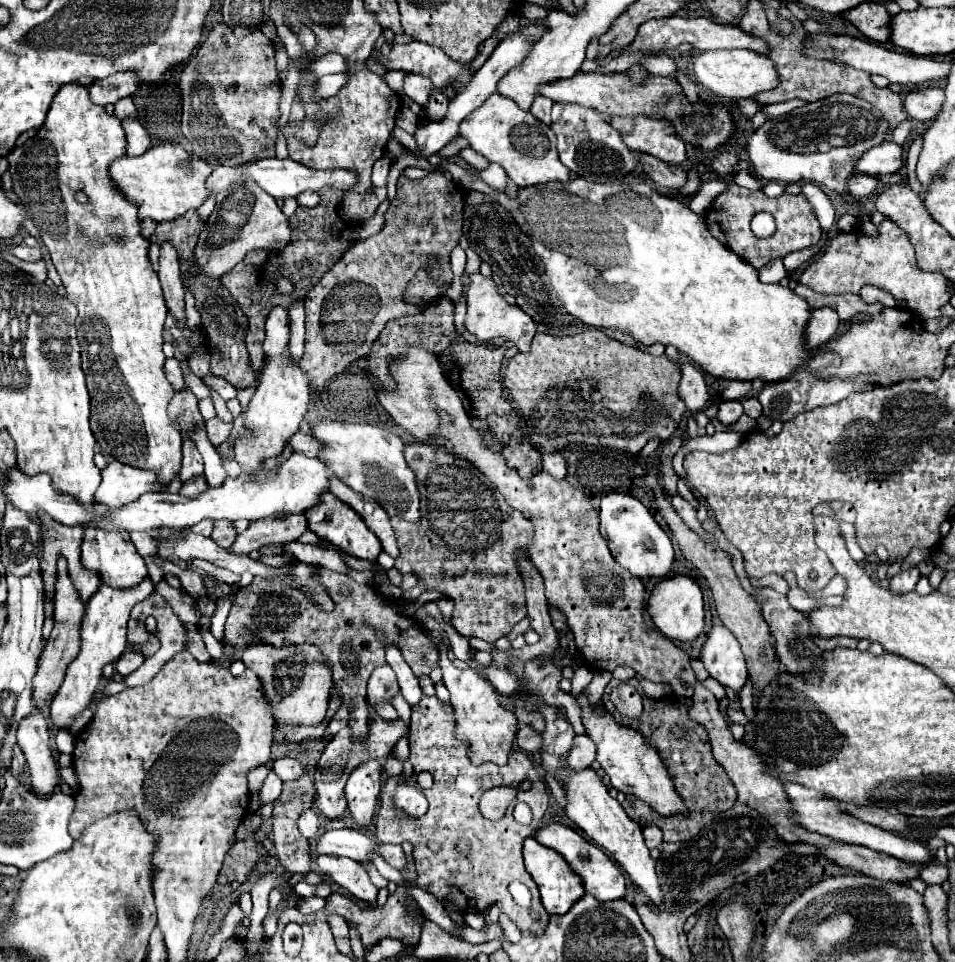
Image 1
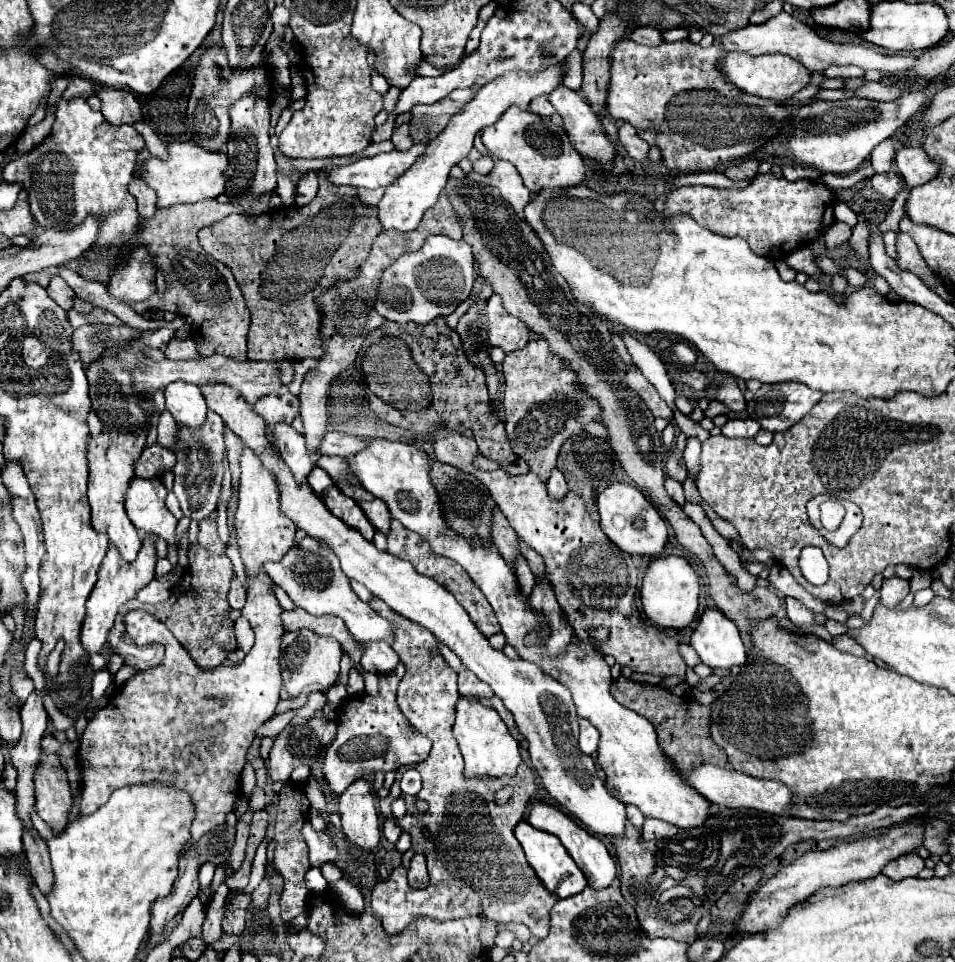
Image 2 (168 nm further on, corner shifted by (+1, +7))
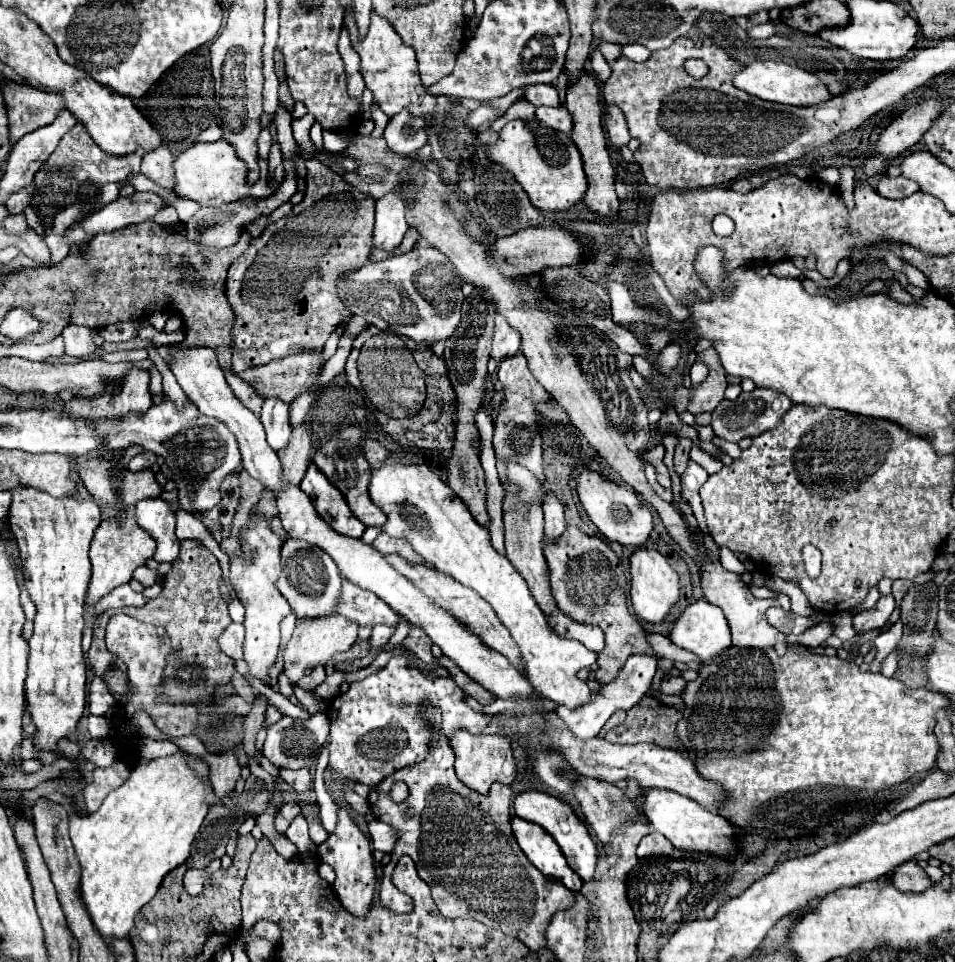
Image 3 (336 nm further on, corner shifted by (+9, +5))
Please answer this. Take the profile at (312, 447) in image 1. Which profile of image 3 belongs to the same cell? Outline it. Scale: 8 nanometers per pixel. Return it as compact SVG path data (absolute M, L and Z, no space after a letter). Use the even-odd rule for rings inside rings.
M364 440L362 442L362 454L370 466L376 466L388 456L388 450L382 444L378 444L376 440Z

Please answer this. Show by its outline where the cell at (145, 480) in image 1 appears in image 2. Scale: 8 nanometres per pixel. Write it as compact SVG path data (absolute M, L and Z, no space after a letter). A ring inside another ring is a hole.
M134 478L126 494L126 514L138 530L158 534L170 546L176 546L178 520L170 514L164 500L166 488L158 478Z

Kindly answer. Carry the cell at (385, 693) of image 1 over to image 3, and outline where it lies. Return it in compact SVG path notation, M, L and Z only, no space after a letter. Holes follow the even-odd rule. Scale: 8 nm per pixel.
M374 626L372 636L370 636L370 656L376 656L378 652L382 652L382 648L388 644L390 636L394 634L394 630L390 626Z

